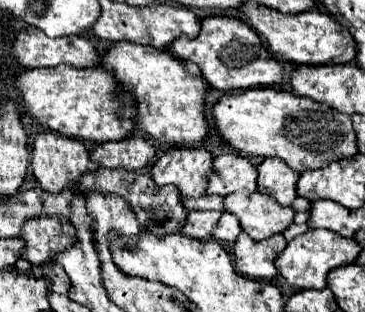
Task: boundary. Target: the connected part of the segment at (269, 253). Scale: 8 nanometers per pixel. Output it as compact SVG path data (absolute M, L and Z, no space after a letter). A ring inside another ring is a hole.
M242 232L234 242L236 268L240 274L248 278L260 278L260 280L274 278L278 274L274 262L284 248L286 248L286 240L280 234L256 242Z

